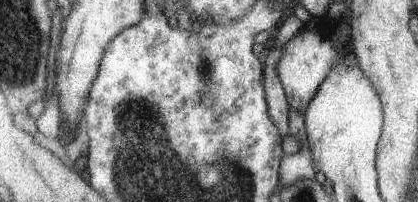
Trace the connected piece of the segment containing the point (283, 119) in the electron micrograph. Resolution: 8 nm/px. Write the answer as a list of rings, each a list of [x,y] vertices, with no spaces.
[[[286,44],[275,47],[269,52],[265,61],[264,85],[269,103],[269,114],[283,136],[290,133],[290,116],[288,94],[280,77],[278,68],[282,59],[282,52]]]

